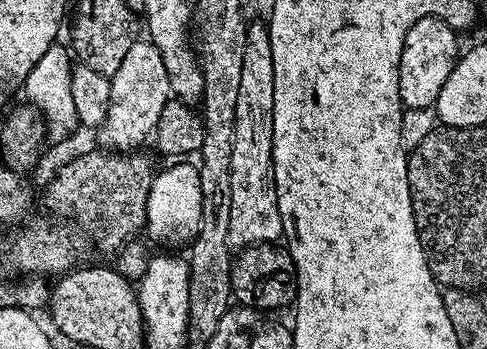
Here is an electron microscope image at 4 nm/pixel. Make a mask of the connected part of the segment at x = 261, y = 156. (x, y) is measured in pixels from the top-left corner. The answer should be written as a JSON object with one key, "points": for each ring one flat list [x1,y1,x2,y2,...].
{"points":[[251,22,247,29,247,47,240,72,240,89,236,98,236,141,232,141,232,205,228,217,231,244,252,247,255,243,277,244,282,239,282,218,278,212,278,194,272,161,272,133,274,132,274,74,272,73,272,45,270,28,265,22]]}

